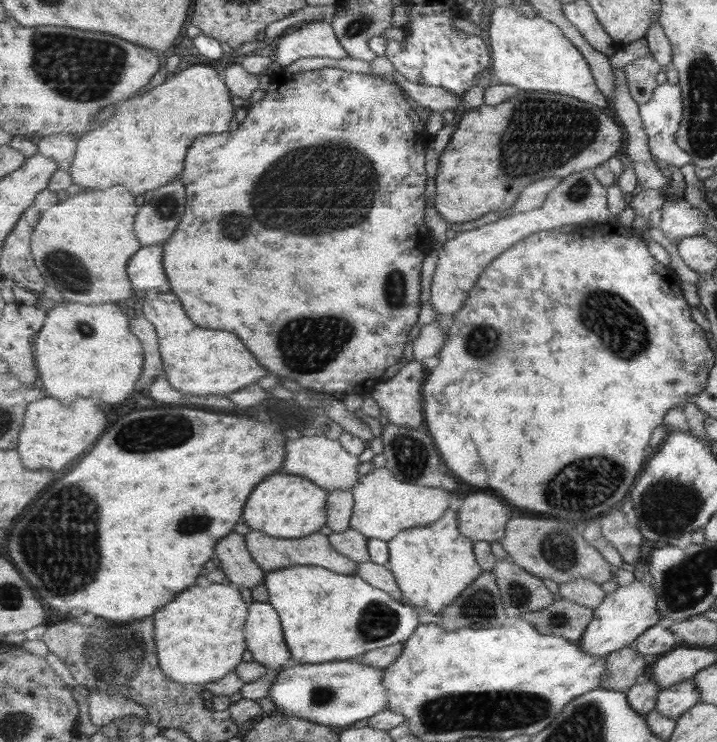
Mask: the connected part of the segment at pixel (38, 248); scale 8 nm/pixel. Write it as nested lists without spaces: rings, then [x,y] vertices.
[[[125,185],[68,195],[65,201],[42,211],[32,236],[32,251],[47,284],[58,288],[66,301],[81,304],[99,305],[138,296],[128,275],[128,264],[131,257],[142,247],[134,225],[139,211],[134,193]]]

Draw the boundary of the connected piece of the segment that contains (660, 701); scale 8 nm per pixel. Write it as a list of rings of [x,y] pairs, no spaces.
[[[690,679],[660,689],[654,709],[667,718],[676,719],[698,702],[699,693]]]

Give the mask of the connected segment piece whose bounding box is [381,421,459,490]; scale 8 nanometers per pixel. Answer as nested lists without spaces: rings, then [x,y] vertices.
[[[389,421],[381,433],[383,442],[383,455],[386,458],[386,467],[399,479],[407,484],[421,484],[445,490],[455,490],[459,484],[449,476],[447,466],[443,464],[437,452],[435,442],[431,440],[426,428],[415,429],[409,426],[399,426]]]

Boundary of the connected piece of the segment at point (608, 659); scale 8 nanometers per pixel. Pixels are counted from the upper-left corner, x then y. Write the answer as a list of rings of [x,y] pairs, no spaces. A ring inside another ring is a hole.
[[[632,645],[619,648],[604,658],[605,672],[598,680],[598,688],[626,692],[646,674],[646,663]]]

